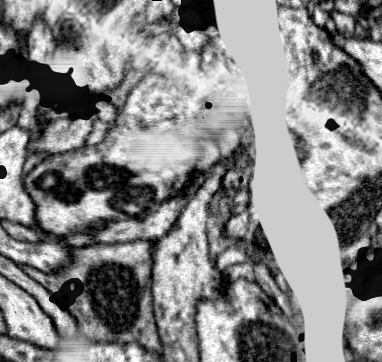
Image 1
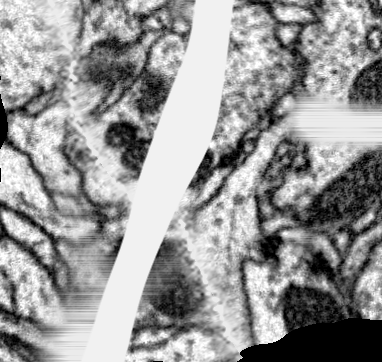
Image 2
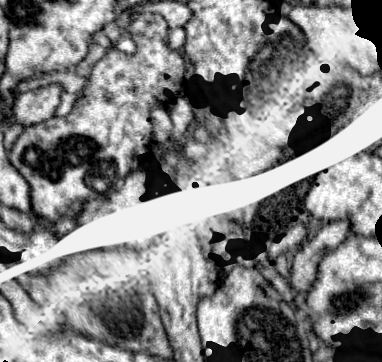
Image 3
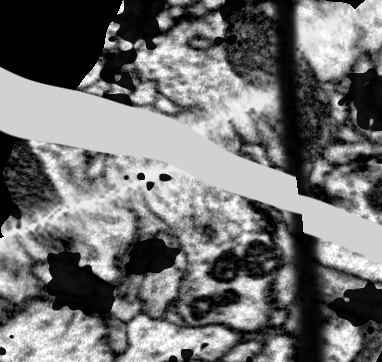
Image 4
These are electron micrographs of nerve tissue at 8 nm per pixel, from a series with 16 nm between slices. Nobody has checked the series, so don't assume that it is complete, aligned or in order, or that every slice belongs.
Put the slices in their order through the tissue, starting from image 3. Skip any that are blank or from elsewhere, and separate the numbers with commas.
3, 1, 4, 2

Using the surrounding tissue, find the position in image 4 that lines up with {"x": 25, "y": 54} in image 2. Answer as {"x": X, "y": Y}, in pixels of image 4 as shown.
{"x": 65, "y": 345}

